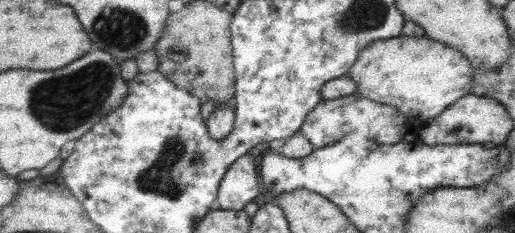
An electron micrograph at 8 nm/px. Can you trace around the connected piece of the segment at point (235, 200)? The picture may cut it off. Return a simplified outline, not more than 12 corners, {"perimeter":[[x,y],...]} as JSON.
{"perimeter":[[248,153],[228,168],[216,200],[221,210],[241,210],[258,196]]}

